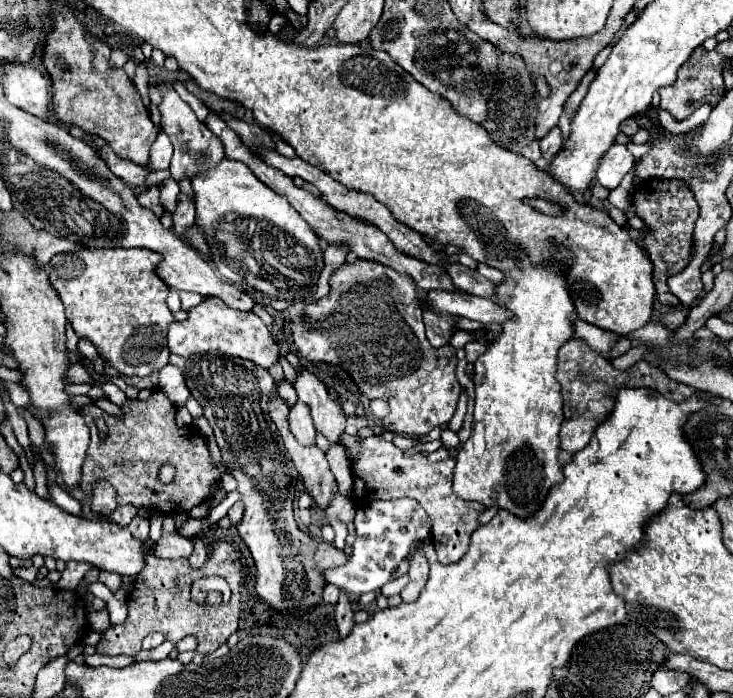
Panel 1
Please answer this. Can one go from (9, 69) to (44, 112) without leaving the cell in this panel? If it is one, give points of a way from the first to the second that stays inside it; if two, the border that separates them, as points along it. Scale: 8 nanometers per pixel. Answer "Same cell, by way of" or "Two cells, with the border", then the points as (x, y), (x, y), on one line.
Same cell, by way of (32, 97)

